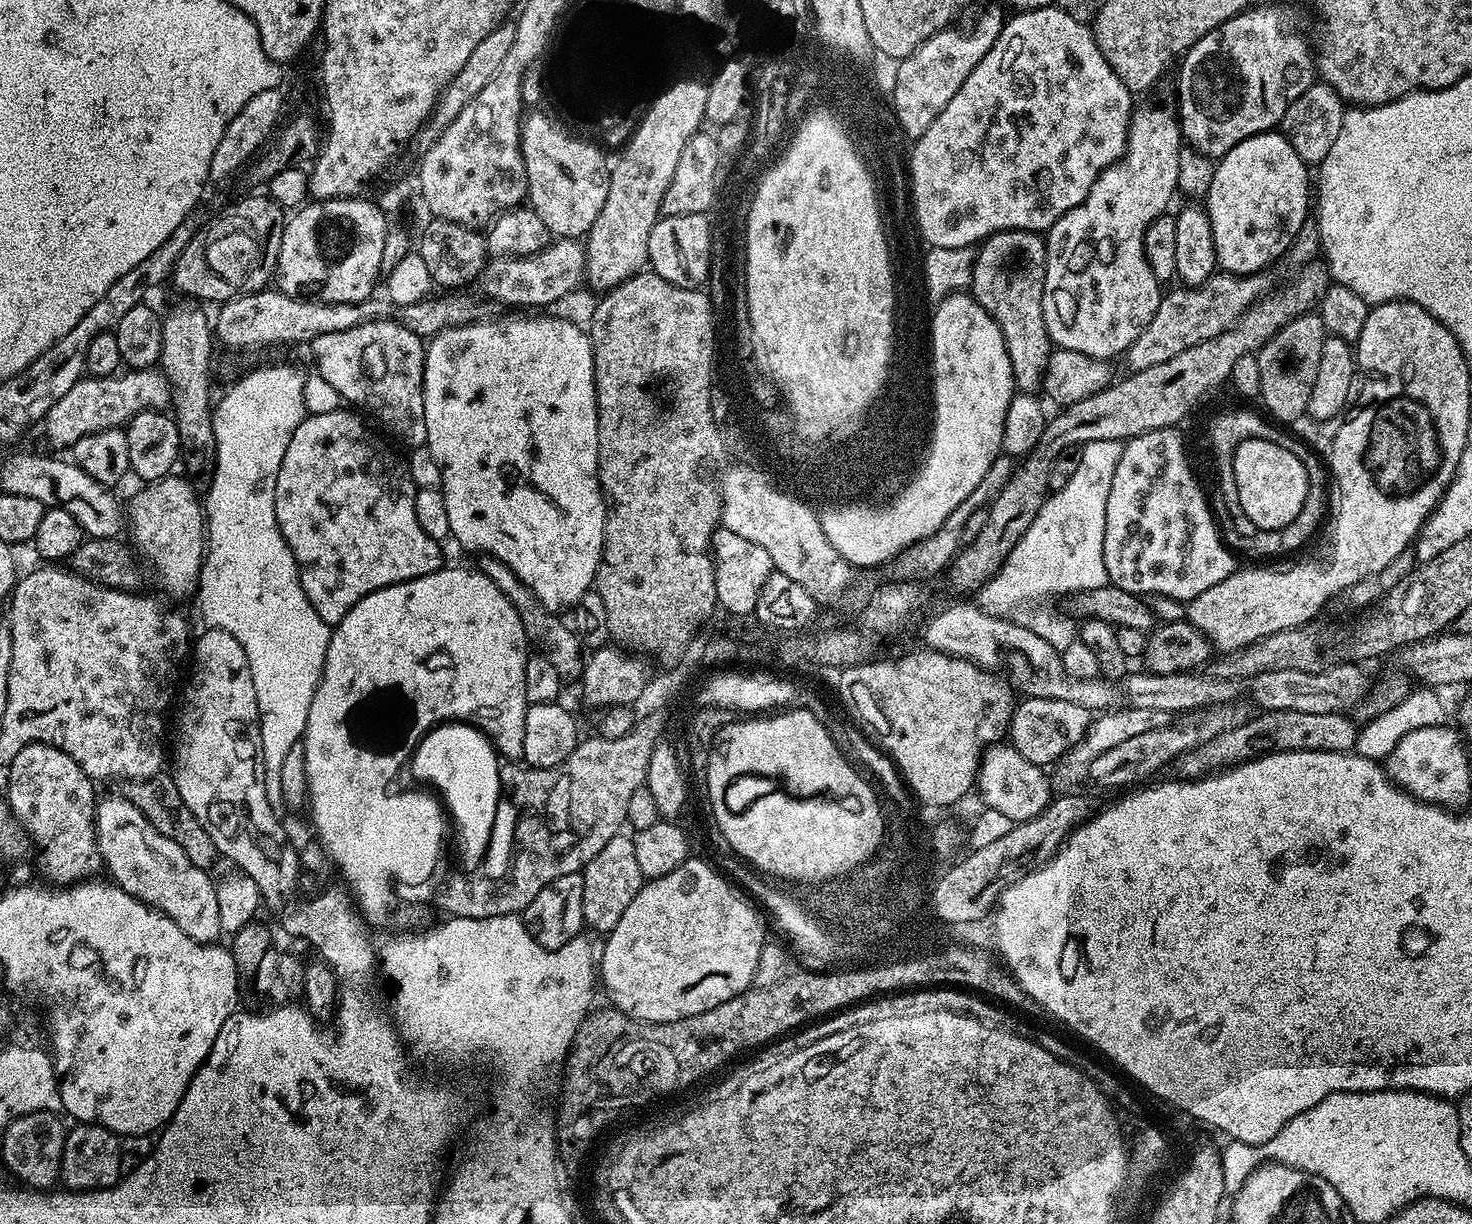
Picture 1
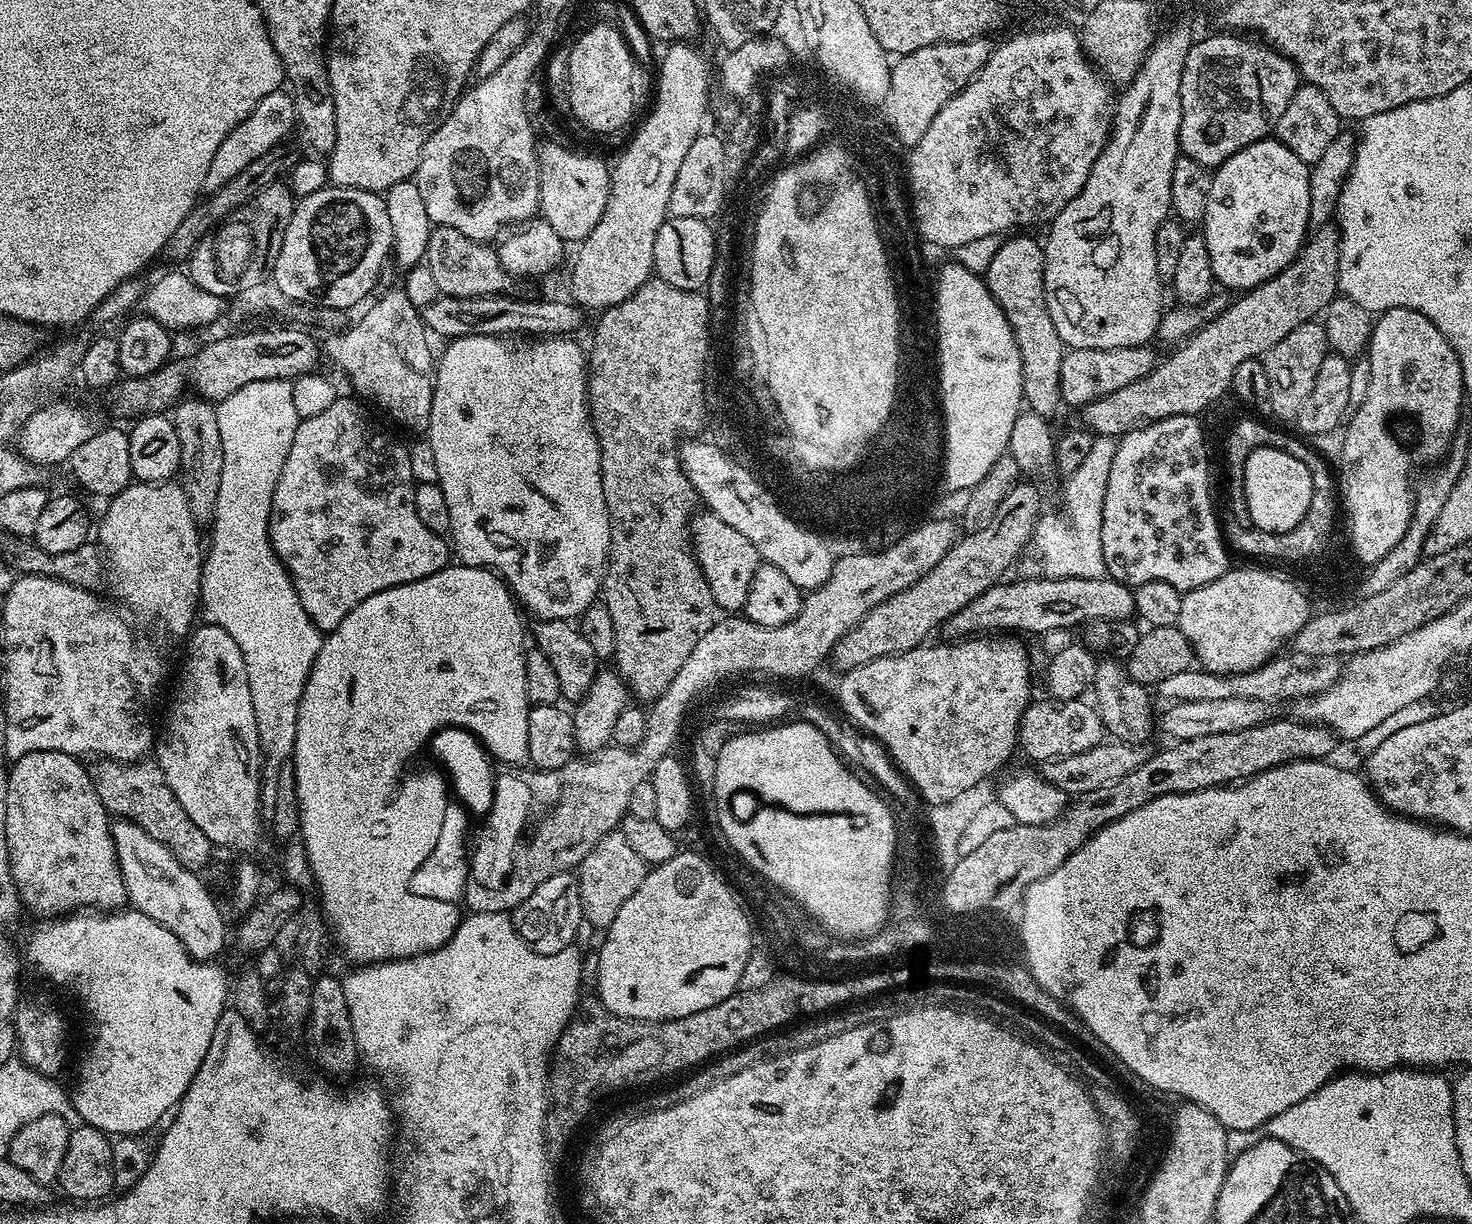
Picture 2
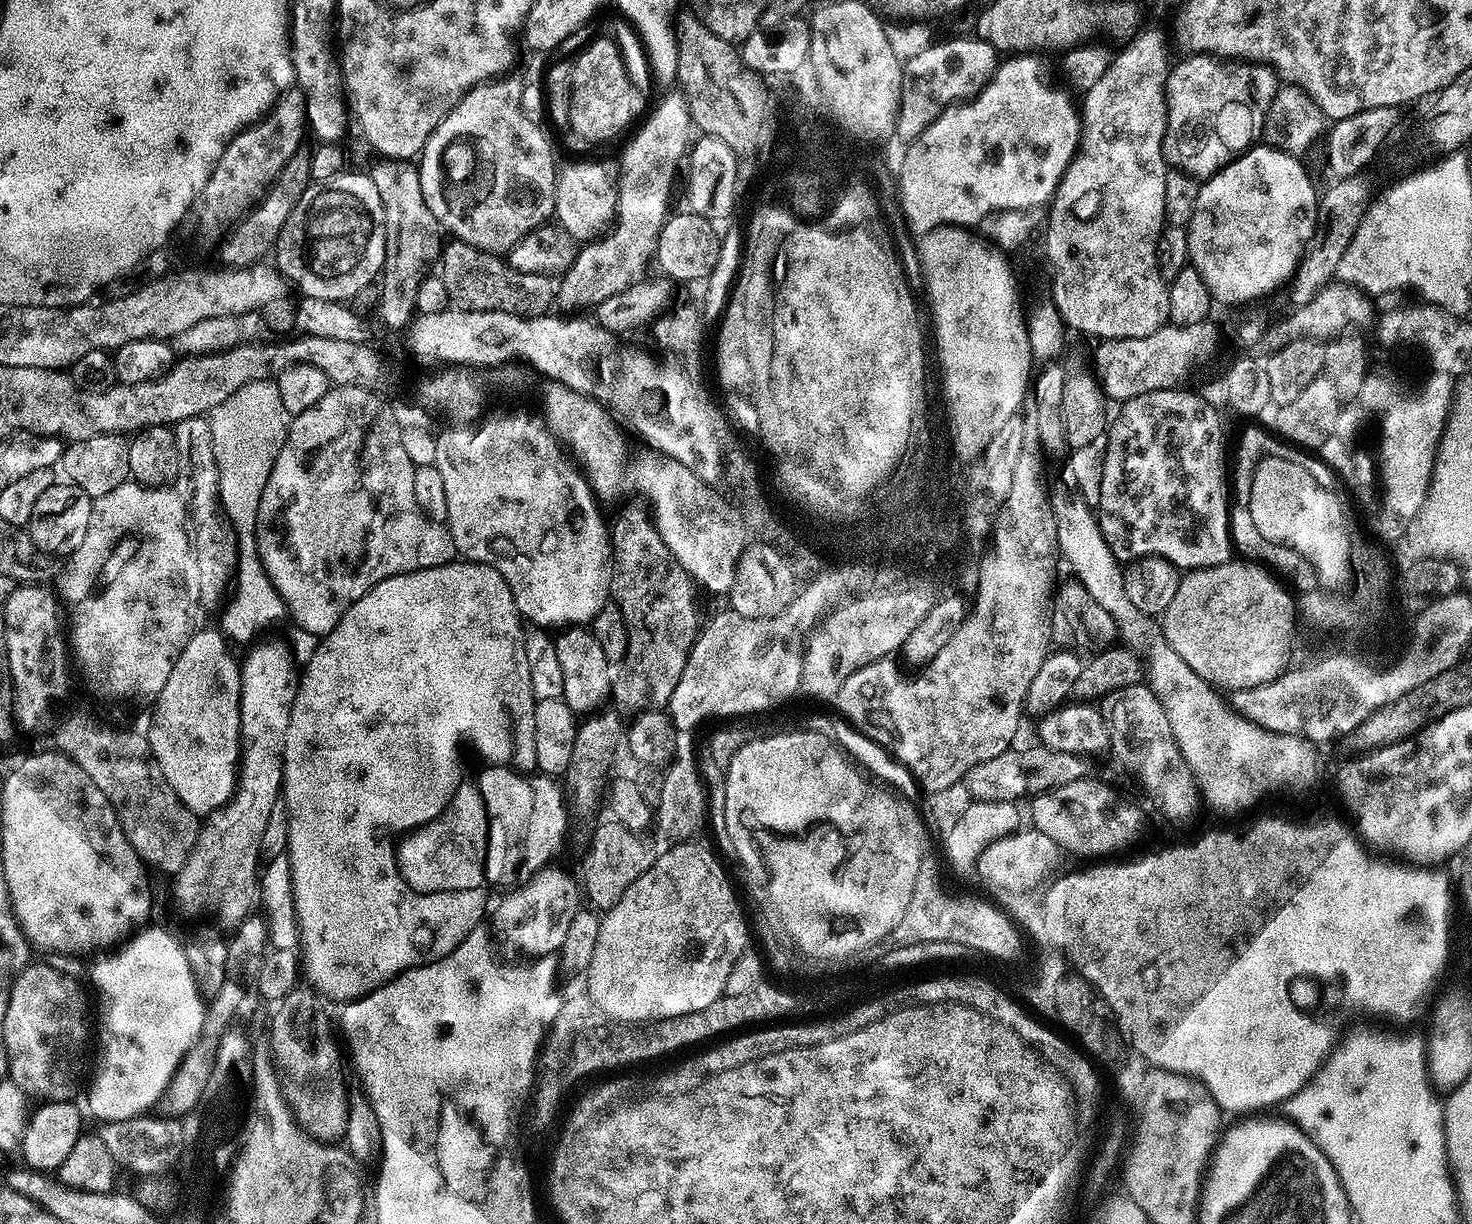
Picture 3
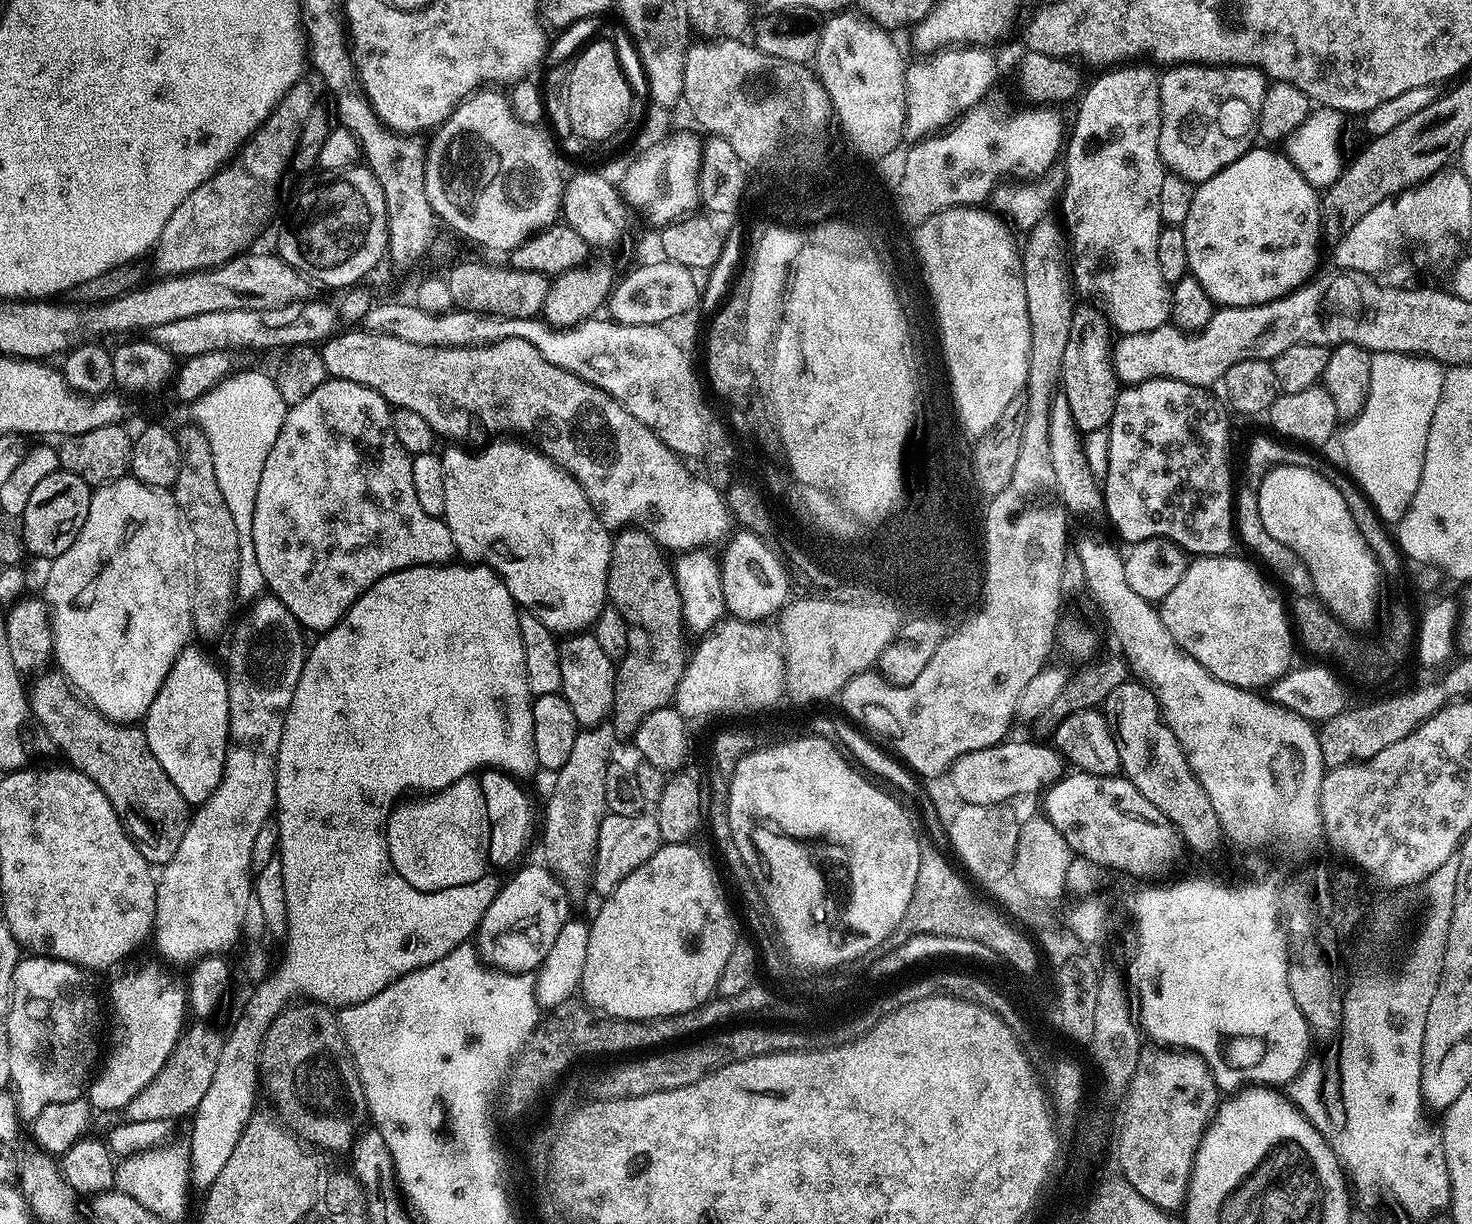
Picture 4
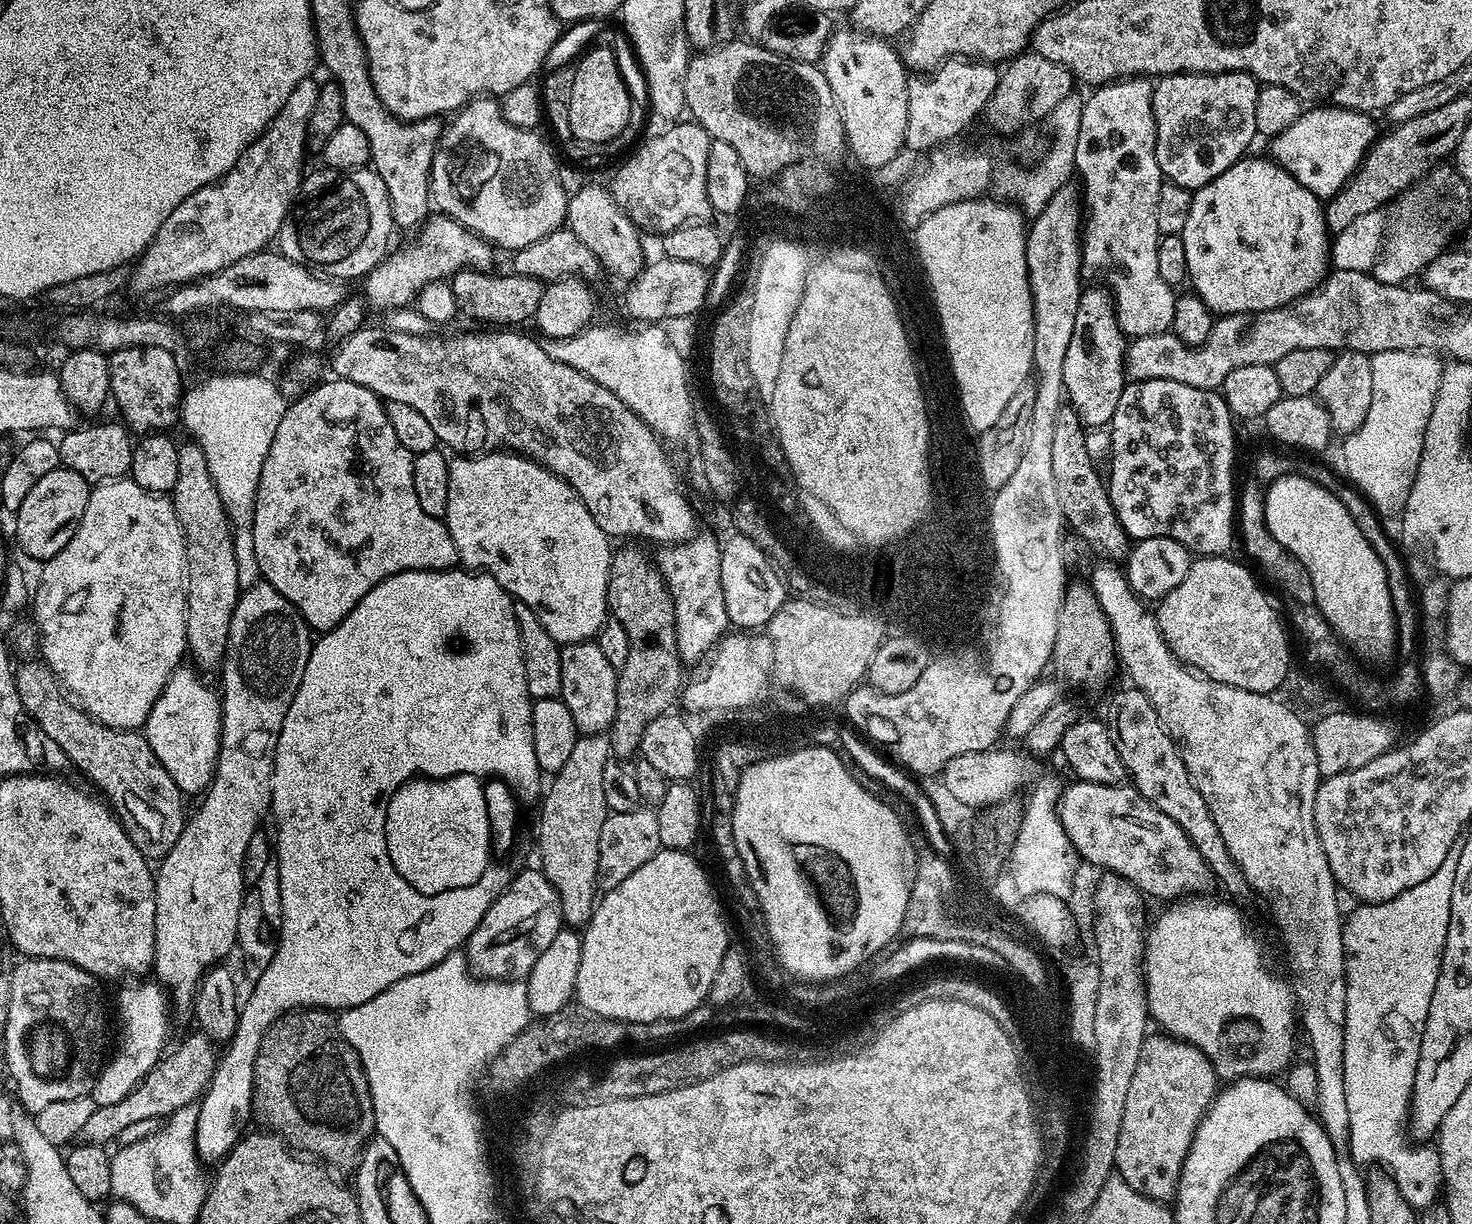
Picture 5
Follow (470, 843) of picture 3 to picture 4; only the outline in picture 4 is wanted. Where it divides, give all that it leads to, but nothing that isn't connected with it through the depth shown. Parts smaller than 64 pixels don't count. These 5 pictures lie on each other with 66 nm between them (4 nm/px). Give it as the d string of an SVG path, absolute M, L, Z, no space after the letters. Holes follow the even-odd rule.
M469 774L457 777L449 784L451 785L440 791L434 800L399 801L385 824L391 864L400 877L420 892L441 892L455 886L469 885L470 882L480 880L488 868L490 826L479 779Z

